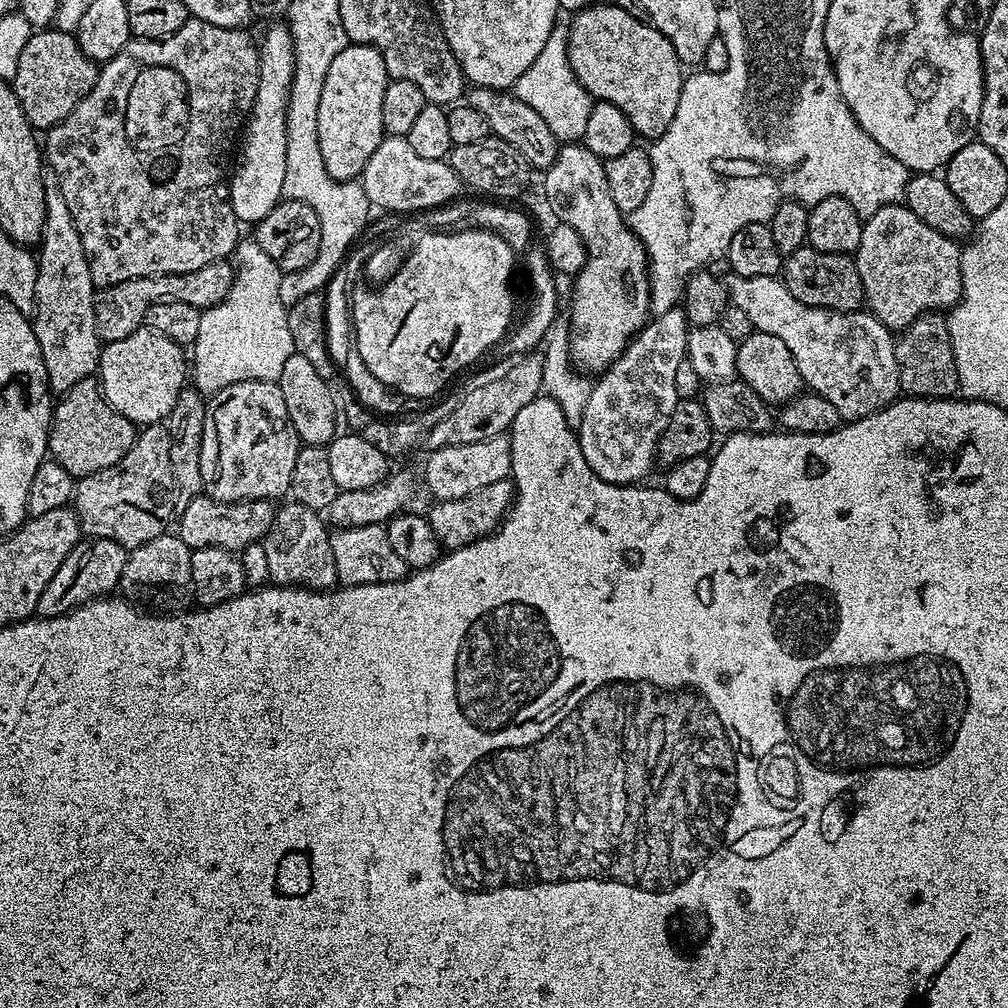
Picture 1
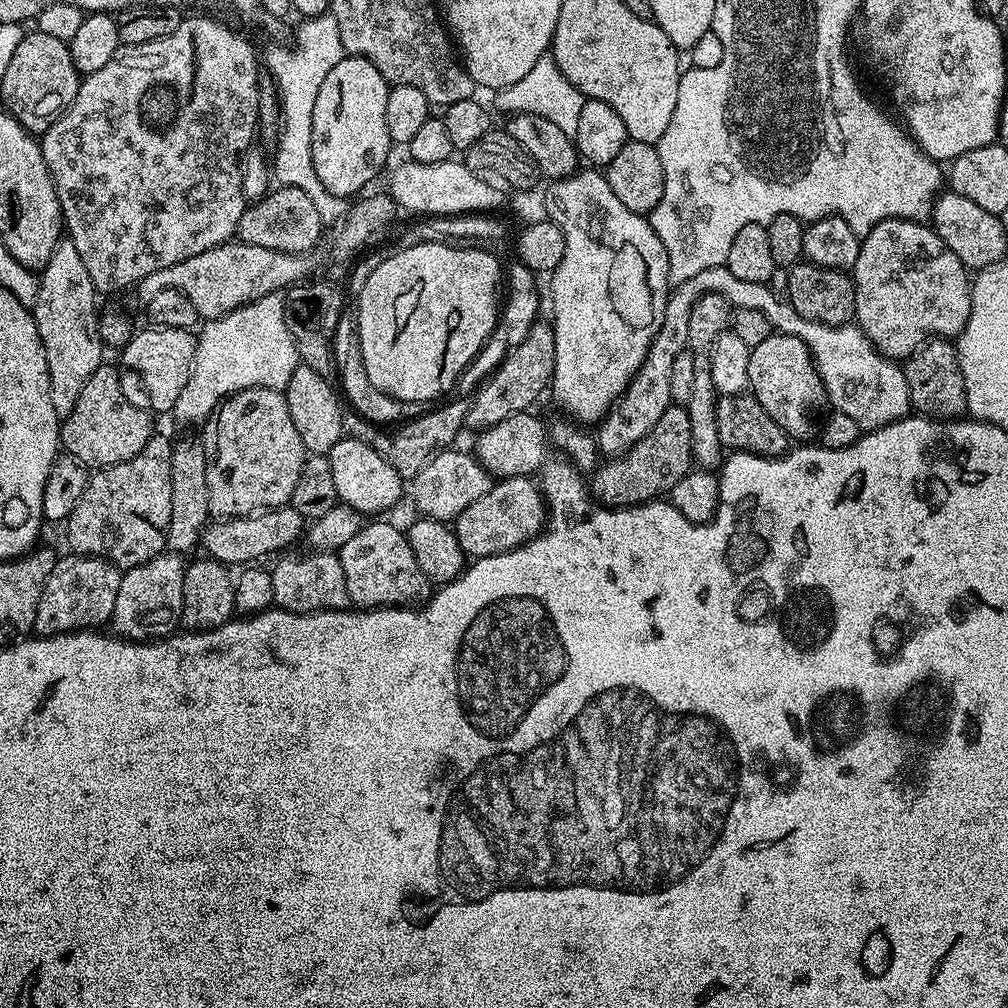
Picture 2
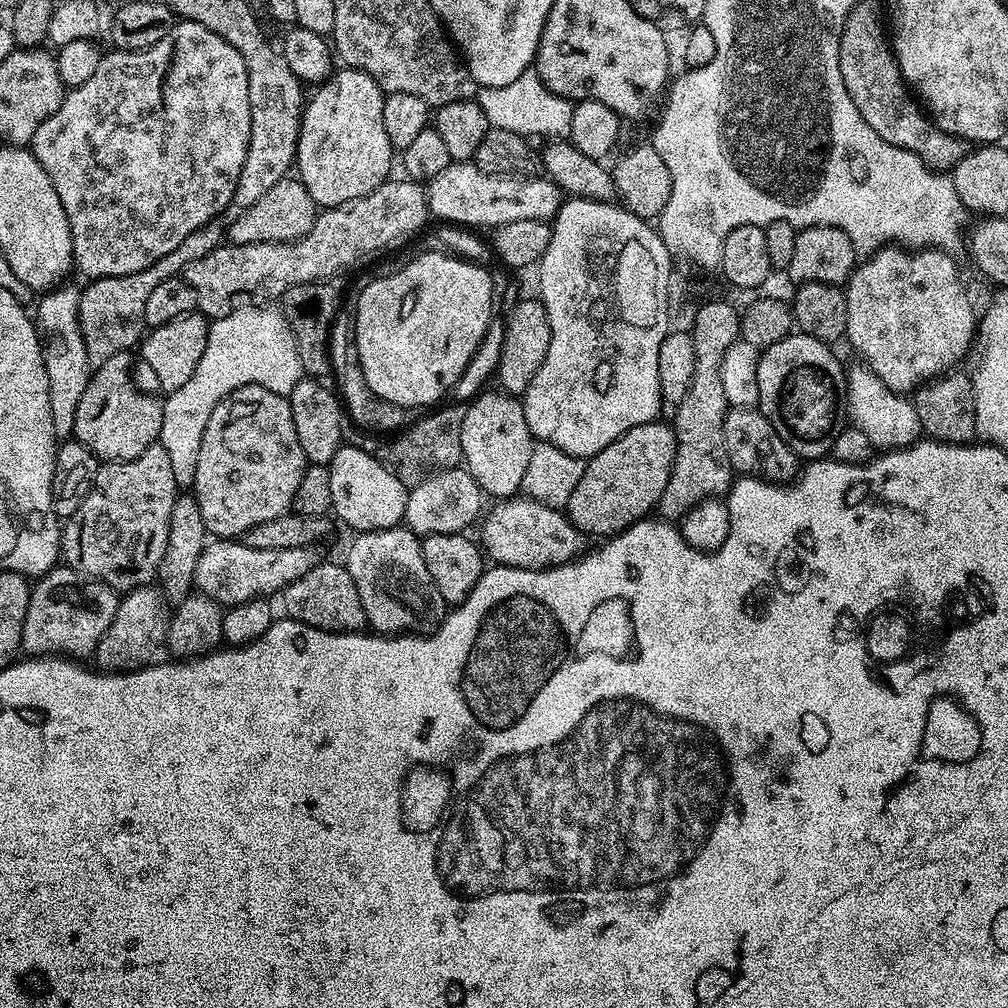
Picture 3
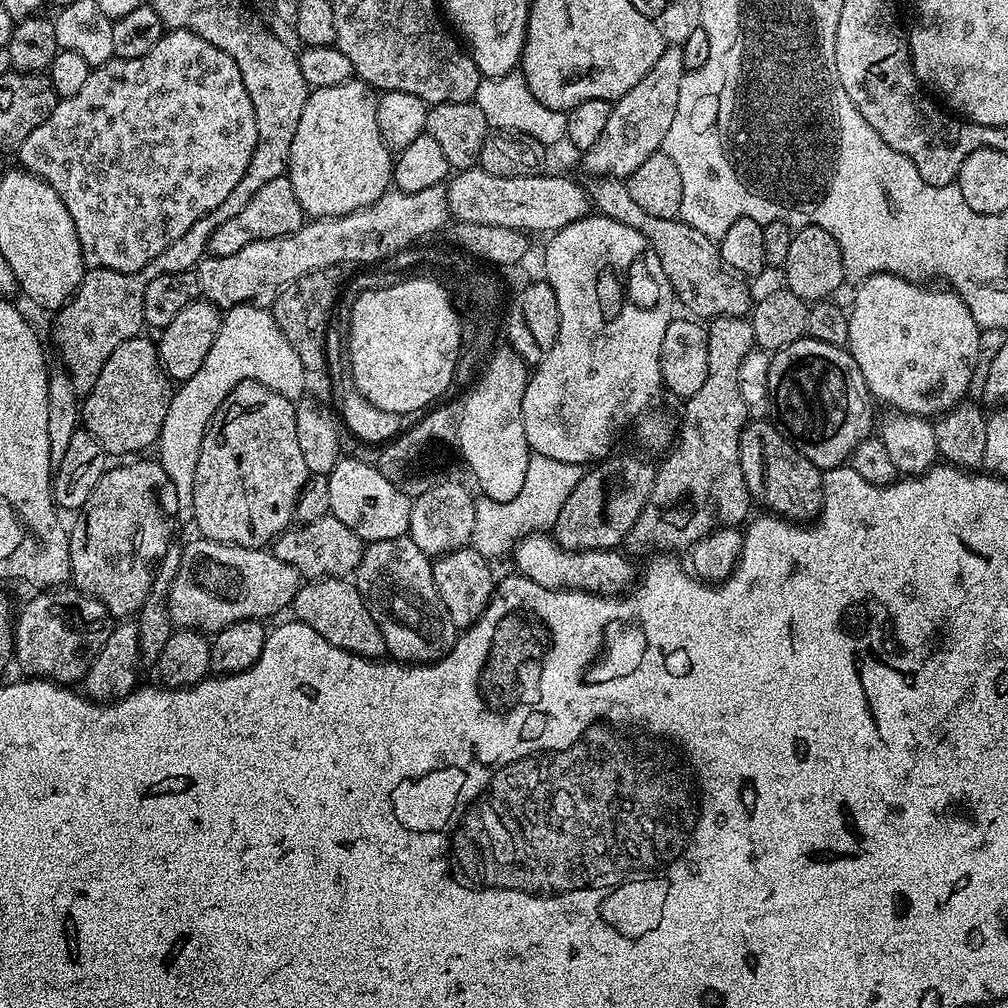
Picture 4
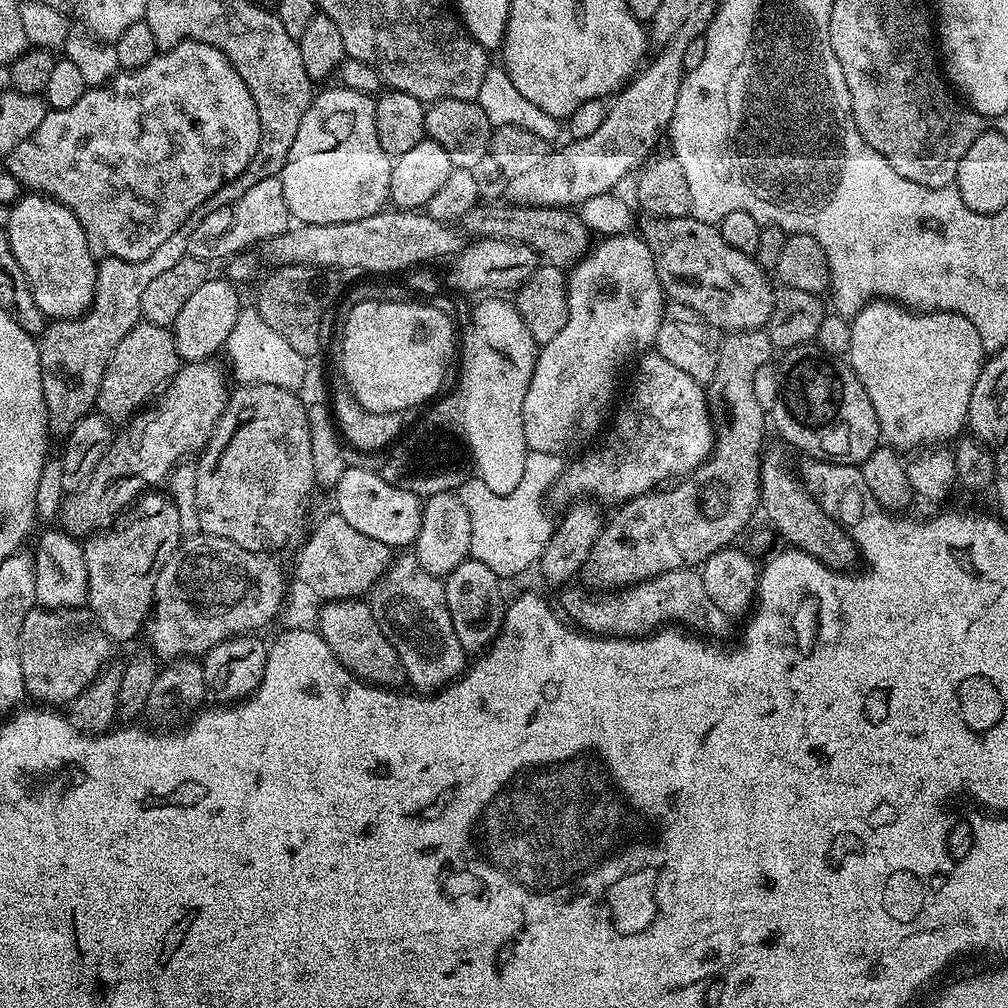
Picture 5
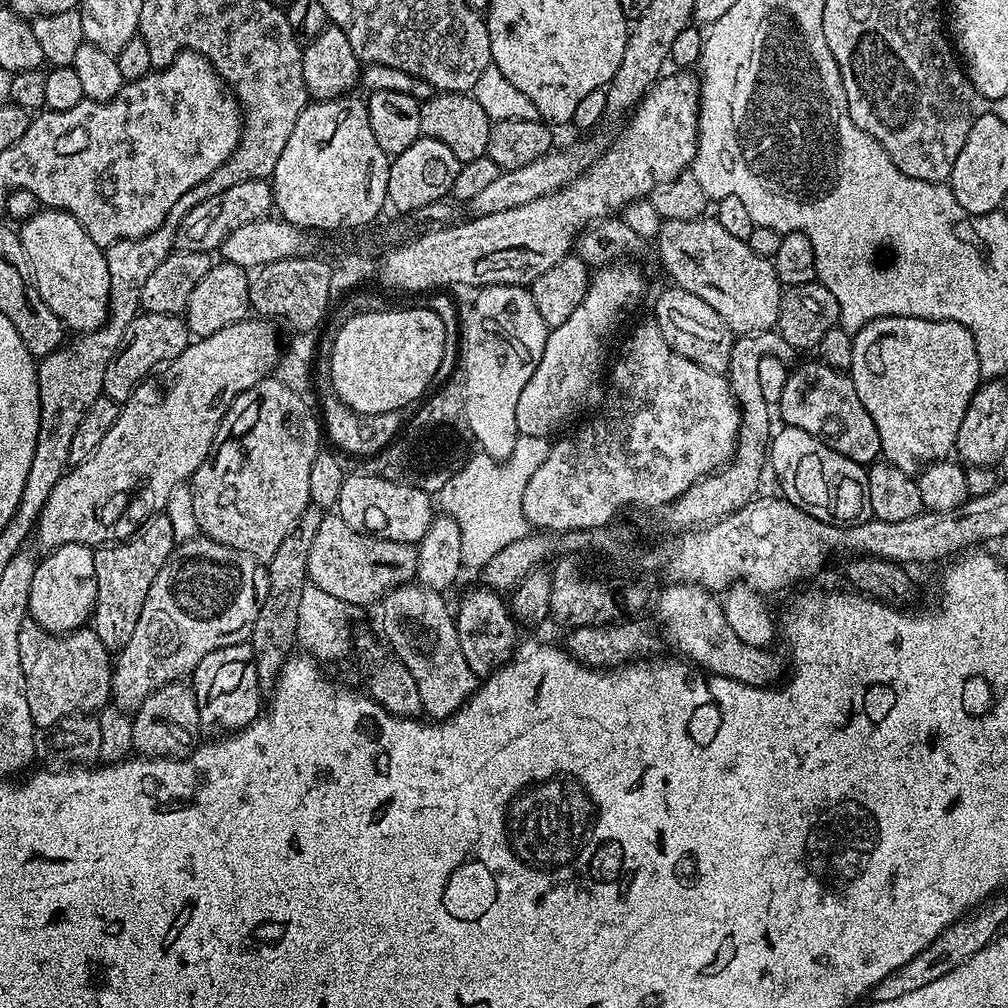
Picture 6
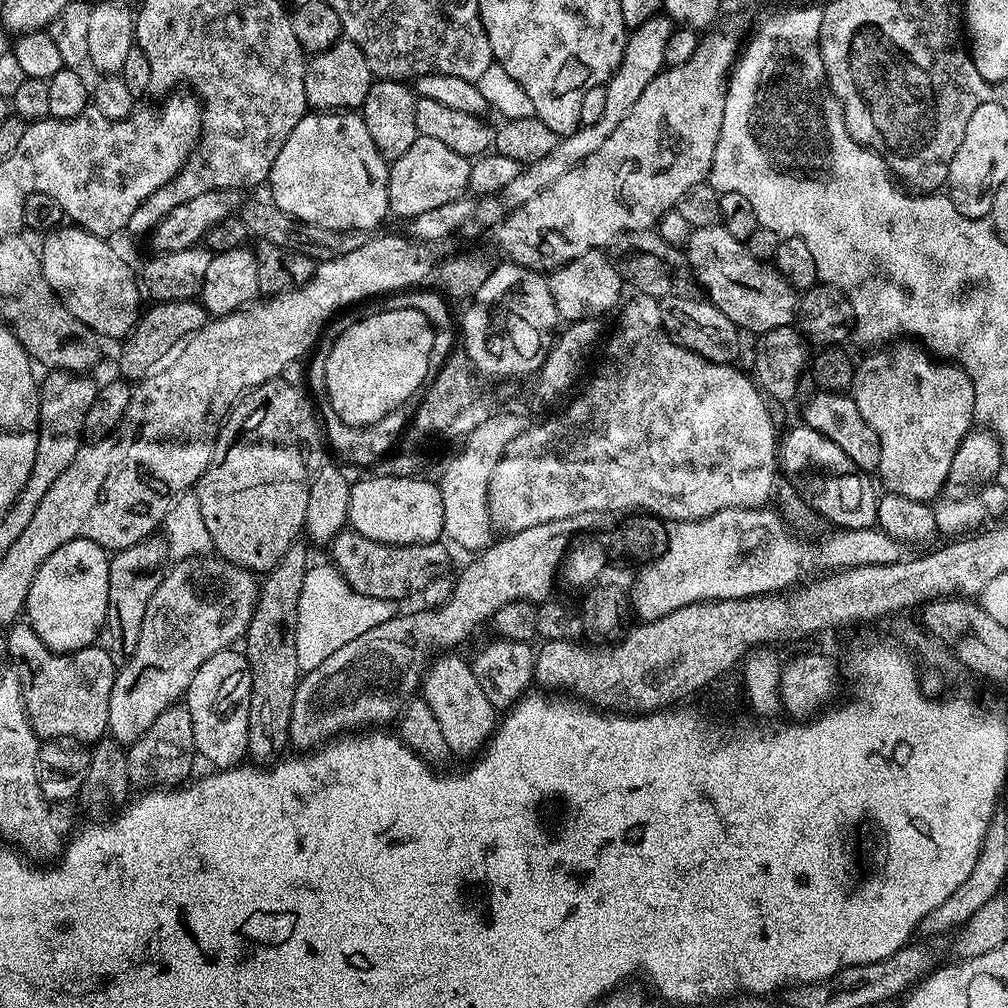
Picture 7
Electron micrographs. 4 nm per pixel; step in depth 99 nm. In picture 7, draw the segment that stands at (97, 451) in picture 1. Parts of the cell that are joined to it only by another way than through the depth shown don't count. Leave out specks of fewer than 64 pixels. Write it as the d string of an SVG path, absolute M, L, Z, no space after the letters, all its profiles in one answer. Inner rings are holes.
M196 298L175 300L174 302L156 302L148 307L143 309L140 319L136 321L135 328L129 335L123 337L122 343L119 345L119 347L121 346L119 375L129 382L143 380L149 370L155 369L161 361L171 357L189 336L193 336L198 330L205 328L210 319L208 311Z

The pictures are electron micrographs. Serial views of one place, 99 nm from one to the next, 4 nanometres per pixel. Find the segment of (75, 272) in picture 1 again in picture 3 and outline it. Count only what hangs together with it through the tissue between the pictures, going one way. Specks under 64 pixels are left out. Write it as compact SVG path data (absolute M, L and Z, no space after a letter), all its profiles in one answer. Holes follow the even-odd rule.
M65 282L51 292L39 297L40 305L34 308L34 323L40 333L44 379L50 382L50 418L54 418L54 434L68 438L74 430L74 414L78 414L78 401L86 391L88 378L94 369L88 365L86 342L82 338L82 326L78 322L78 302L81 289L72 282Z

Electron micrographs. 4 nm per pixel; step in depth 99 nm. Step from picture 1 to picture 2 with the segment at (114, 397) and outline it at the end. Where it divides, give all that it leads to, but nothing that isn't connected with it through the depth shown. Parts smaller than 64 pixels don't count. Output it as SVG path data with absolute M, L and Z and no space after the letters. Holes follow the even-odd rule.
M147 326L133 331L132 337L122 349L124 364L132 372L140 375L144 383L144 392L148 395L147 403L153 413L171 413L174 402L178 402L178 394L186 387L190 378L190 370L194 362L196 336L186 328L158 328Z

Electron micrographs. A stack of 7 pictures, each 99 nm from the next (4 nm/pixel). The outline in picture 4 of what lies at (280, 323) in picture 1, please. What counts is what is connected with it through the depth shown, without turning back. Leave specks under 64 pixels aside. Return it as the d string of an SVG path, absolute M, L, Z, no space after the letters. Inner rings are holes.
M239 304L223 313L218 338L214 338L210 354L206 354L202 366L198 366L198 374L183 381L173 391L170 410L166 410L166 418L162 422L158 459L167 483L170 488L172 484L172 492L176 495L176 512L186 522L192 520L194 470L198 470L198 454L208 423L214 418L230 390L247 380L257 380L259 384L264 384L295 402L309 391L310 373L302 366L302 358L294 354L294 346L286 342L286 334L282 334L268 308Z

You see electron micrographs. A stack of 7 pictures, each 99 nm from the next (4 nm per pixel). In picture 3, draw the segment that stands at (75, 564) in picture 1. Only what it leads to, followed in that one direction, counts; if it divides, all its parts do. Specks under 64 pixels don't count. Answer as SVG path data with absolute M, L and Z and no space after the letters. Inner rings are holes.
M57 566L32 584L20 647L29 657L63 656L83 661L83 656L91 657L95 653L98 642L106 630L110 630L119 605L120 596L109 584L93 580L70 567Z

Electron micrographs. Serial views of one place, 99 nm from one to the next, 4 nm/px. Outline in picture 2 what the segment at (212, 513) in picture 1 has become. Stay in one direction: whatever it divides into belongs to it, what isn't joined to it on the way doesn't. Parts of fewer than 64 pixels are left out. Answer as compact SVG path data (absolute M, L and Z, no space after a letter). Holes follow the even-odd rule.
M285 506L283 508L265 508L263 512L251 512L249 516L229 516L227 518L220 518L217 519L215 522L209 523L207 527L205 527L204 535L202 537L202 548L205 548L207 555L211 557L213 560L220 561L221 564L225 566L233 566L232 564L236 564L235 566L248 566L251 565L253 562L260 562L263 556L272 556L275 557L277 554L275 552L280 552L283 548L288 547L290 544L294 543L296 539L301 539L302 533L305 531L306 528L306 521L304 517L297 514L294 509L290 506Z

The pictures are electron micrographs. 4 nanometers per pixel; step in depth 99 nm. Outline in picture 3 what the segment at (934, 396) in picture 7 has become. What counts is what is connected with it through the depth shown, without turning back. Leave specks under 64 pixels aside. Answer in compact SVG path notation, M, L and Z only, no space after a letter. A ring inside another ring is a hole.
M885 246L879 252L873 252L857 267L848 279L844 297L846 298L846 340L852 343L860 351L863 363L890 386L890 390L901 394L915 393L916 389L925 382L931 382L946 372L951 372L957 367L956 364L968 352L968 347L973 347L978 336L978 312L972 309L972 300L968 297L968 292L964 289L964 280L960 277L960 268L952 261L953 257L949 253L938 248L921 248L919 250L909 250L903 246Z

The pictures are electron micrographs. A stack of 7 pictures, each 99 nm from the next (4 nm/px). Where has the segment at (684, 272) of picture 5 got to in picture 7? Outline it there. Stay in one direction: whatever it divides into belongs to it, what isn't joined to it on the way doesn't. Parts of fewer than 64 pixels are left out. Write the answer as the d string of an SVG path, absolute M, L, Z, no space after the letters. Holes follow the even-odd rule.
M724 225L693 228L688 236L686 255L692 275L714 307L745 333L759 334L789 327L795 321L798 292L769 261L754 258L745 241L734 238Z

